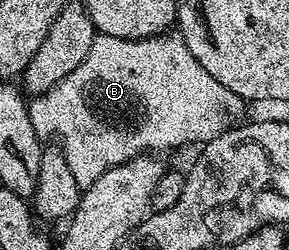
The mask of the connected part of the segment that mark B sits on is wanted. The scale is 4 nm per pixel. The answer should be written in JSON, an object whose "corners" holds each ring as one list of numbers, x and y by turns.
{"corners":[[165,32,150,38,97,34,91,44,91,52,87,52,87,60,83,60,71,76,59,80,55,88,36,95,28,107,37,137,59,143,78,186,82,188,95,184,103,172,132,158,161,152,157,150,173,150,188,142,209,142,224,130,238,125,246,117,247,109,242,98,223,88,223,84,219,84,219,80,215,80,215,76,211,76,211,72,207,72,195,56,191,56,191,48,187,48,177,32]]}

